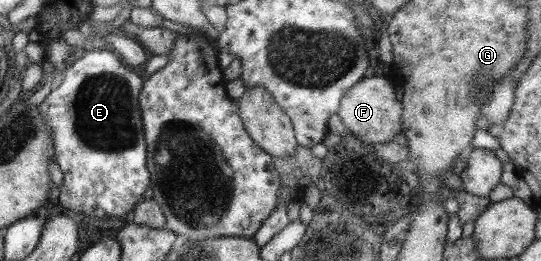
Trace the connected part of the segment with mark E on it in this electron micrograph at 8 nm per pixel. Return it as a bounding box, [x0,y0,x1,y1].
[41,47,152,219]

